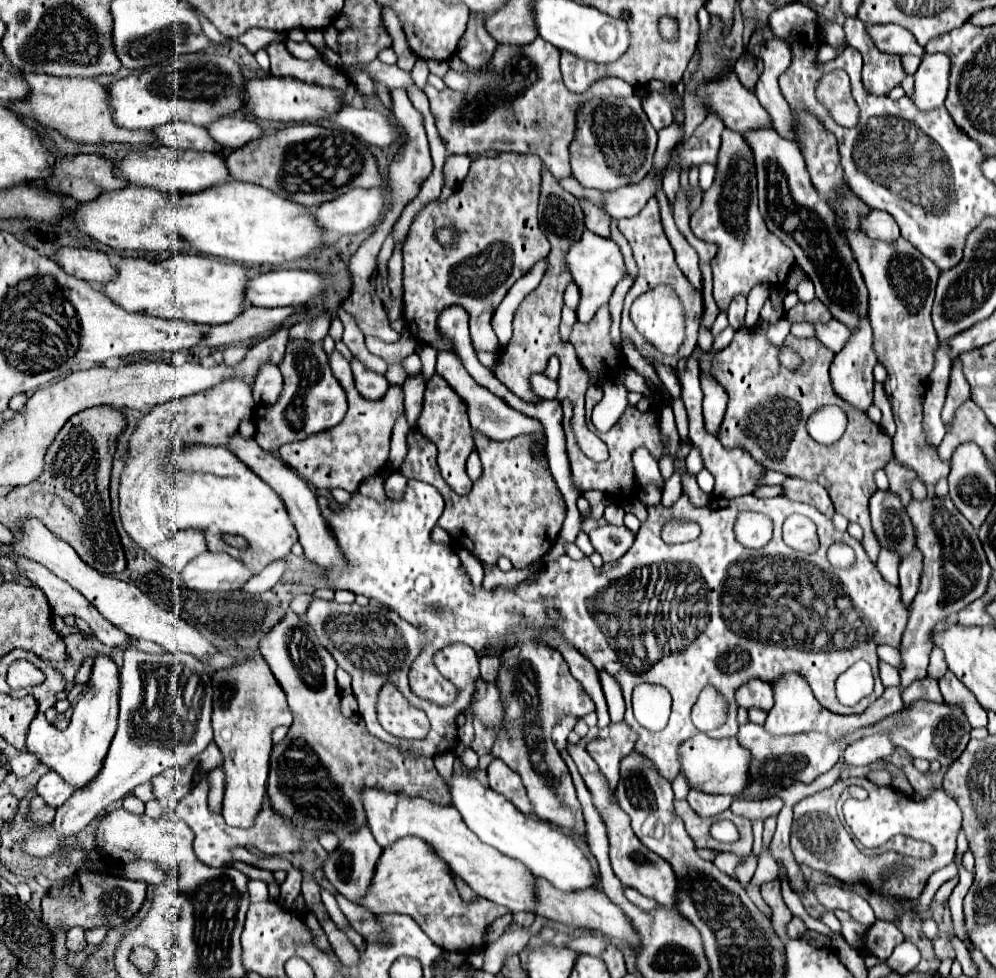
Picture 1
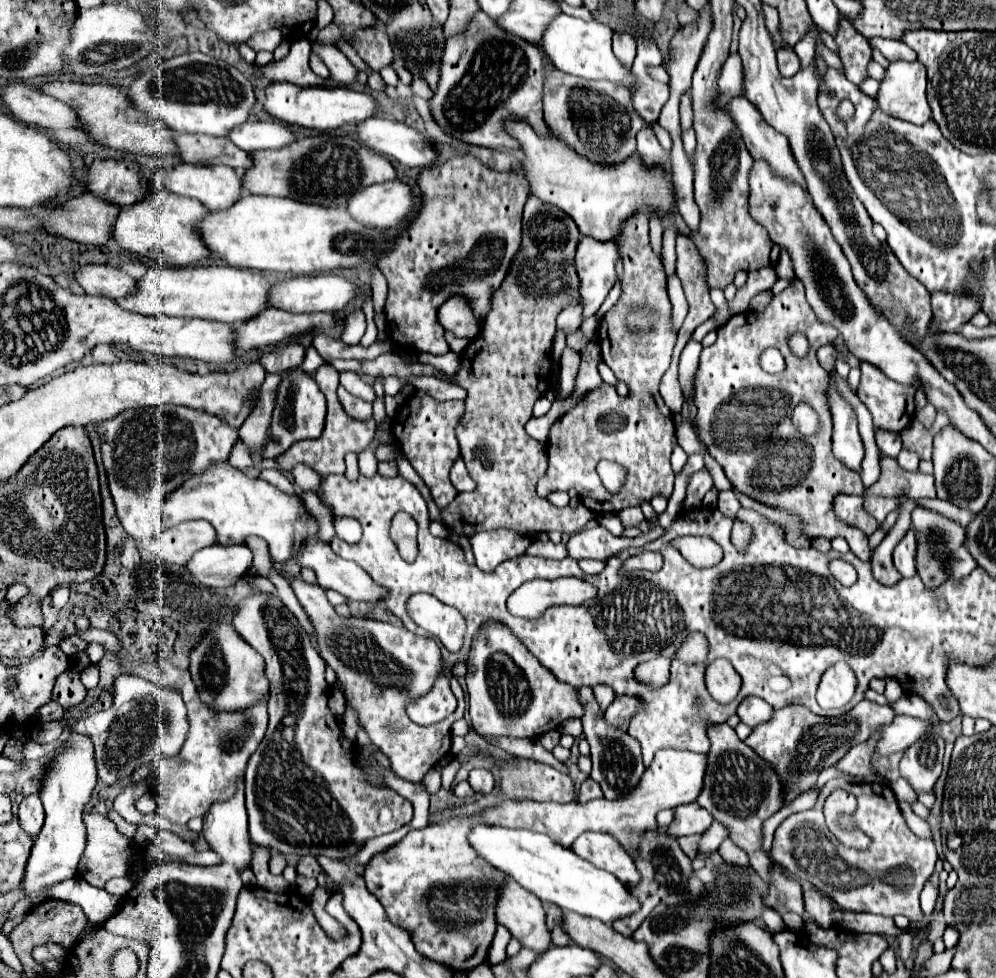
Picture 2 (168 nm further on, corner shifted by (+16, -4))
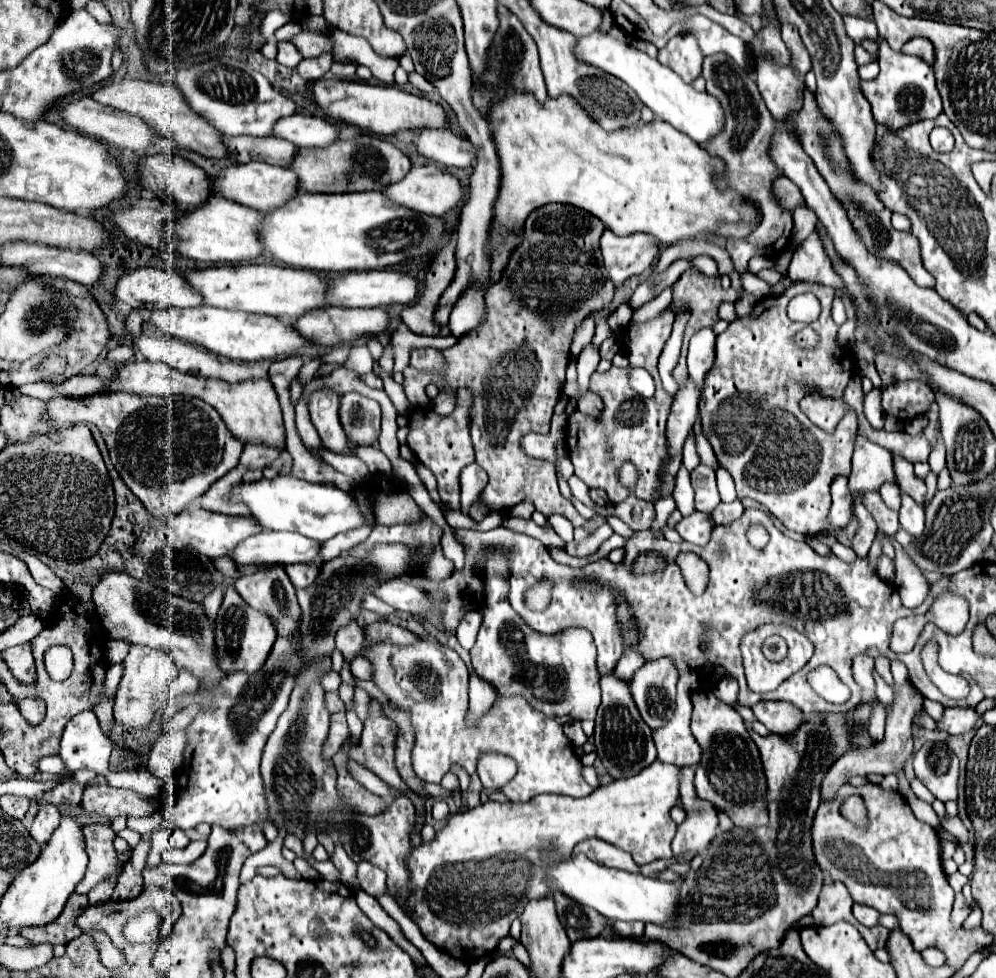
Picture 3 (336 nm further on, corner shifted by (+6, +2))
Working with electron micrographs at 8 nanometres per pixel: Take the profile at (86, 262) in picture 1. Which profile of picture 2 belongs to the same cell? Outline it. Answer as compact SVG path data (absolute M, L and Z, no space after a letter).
M80 266L76 272L76 280L86 290L86 294L104 296L110 300L132 296L132 292L136 290L136 280L112 266Z

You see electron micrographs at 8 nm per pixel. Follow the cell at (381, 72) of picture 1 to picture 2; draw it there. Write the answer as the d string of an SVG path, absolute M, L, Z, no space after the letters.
M316 40L310 42L312 52L316 52L316 56L328 66L328 70L332 72L332 78L340 84L352 84L356 82L356 68L350 64L350 60L336 48L336 46L324 46L318 44Z

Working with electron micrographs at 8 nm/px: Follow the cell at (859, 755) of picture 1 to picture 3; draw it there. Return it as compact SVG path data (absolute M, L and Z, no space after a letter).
M966 706L946 708L942 718L936 722L936 728L944 734L962 734L972 730L976 720L978 720L978 714L974 708L966 708Z

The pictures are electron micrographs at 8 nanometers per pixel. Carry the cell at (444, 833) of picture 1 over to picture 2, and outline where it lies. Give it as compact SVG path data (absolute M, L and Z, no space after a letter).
M508 880L504 884L498 906L496 906L496 916L498 916L498 924L506 926L510 930L510 934L520 940L522 948L530 948L538 954L542 954L550 948L550 932L546 928L546 912L542 908L542 902L536 896L532 896L532 892L524 890L520 884L516 884L516 880Z

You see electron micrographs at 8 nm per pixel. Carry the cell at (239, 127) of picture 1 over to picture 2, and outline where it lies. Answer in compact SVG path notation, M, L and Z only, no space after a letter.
M280 120L246 122L246 124L238 126L236 130L232 130L232 134L228 138L246 152L284 148L284 146L296 142L294 132Z

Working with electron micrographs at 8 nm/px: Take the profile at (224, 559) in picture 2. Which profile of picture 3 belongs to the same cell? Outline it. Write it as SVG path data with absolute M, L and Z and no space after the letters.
M262 530L256 536L240 542L226 556L234 564L250 566L250 564L294 564L294 562L310 562L318 556L320 542L310 542L310 538L302 538L302 534L294 532L272 532Z

